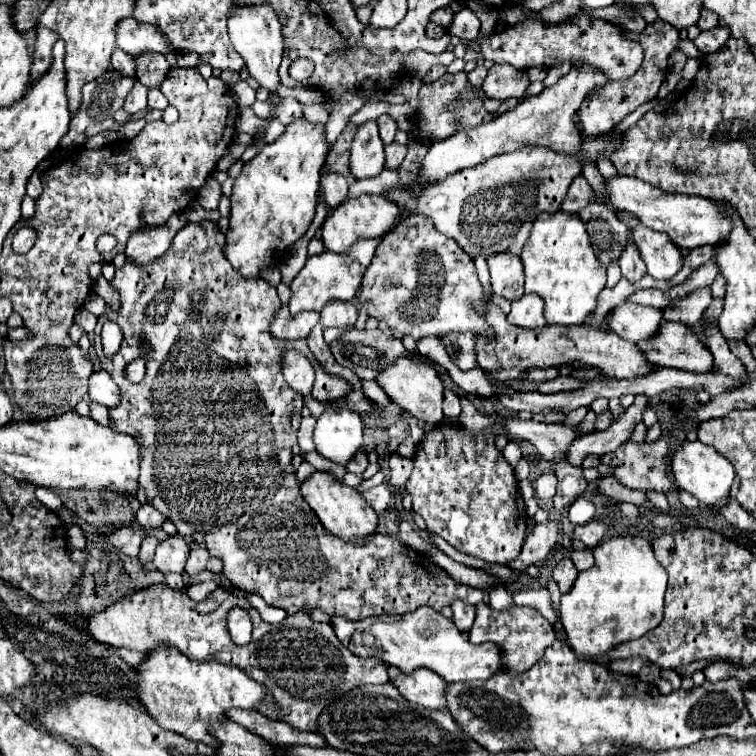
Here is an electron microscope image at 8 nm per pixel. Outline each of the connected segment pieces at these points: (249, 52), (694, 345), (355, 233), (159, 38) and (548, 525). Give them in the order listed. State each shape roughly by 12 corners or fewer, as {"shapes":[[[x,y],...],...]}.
{"shapes":[[[269,4],[231,8],[229,38],[249,76],[279,86],[281,24]],[[663,320],[639,350],[657,366],[711,372],[713,356],[681,322]],[[385,196],[347,198],[321,226],[325,250],[389,232],[399,208]],[[119,20],[117,46],[127,54],[171,52],[151,24]],[[559,522],[535,524],[521,554],[509,564],[525,570],[547,558],[559,542]]]}

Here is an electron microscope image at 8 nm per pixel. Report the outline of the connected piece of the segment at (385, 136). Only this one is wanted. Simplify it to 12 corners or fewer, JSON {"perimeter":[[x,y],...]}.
{"perimeter":[[389,116],[377,118],[383,144],[391,144],[397,122]]}

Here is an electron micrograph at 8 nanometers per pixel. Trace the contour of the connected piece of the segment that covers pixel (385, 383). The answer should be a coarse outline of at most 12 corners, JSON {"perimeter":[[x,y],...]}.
{"perimeter":[[407,356],[377,384],[429,424],[443,420],[439,374]]}

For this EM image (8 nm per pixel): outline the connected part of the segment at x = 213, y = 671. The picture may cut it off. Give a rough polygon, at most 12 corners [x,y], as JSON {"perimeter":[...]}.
{"perimeter":[[171,646],[137,666],[161,728],[213,748],[227,708],[273,702],[263,684]]}

